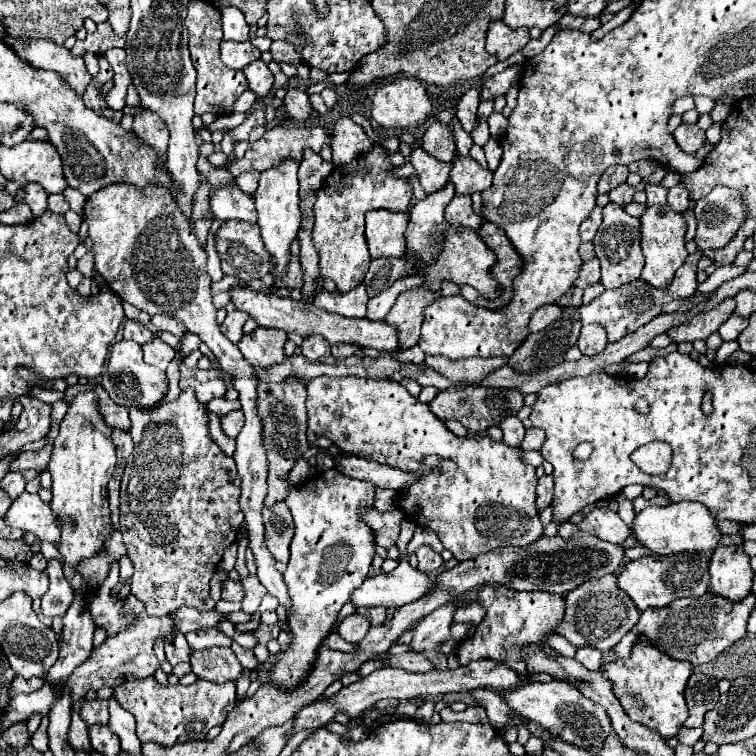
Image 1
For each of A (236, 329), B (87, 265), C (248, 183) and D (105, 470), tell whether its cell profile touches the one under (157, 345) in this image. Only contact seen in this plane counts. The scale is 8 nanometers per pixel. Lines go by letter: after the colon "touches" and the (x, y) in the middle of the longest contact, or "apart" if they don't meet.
A: apart
B: apart
C: apart
D: apart

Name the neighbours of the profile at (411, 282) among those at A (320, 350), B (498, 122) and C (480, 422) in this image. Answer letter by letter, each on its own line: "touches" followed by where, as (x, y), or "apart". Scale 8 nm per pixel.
A: apart
B: apart
C: apart

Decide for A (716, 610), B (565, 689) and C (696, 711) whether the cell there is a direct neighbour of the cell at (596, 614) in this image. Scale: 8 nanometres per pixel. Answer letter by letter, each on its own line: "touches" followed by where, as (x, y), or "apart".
A: touches (623, 635)
B: apart
C: apart

